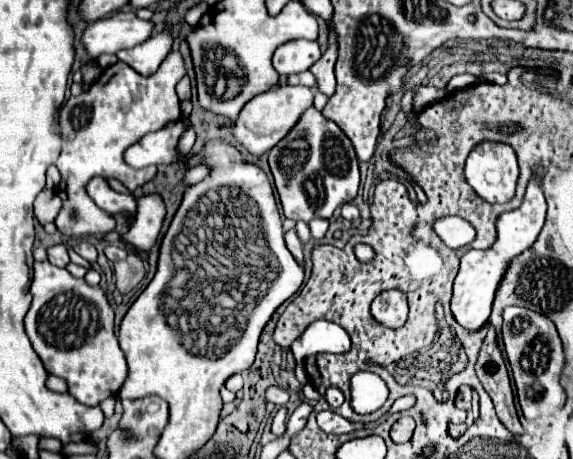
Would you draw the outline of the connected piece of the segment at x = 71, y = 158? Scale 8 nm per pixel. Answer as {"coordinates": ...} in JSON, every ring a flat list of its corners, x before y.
{"coordinates":[[170,52,160,64,158,72,144,78,134,72,128,64,118,62,102,70,100,78,80,96,70,98,60,110,60,128,64,146,56,158,62,182,58,186,58,196,62,198,62,208,54,220,58,232,64,236,84,236,84,234,108,234,114,230,114,218,98,208,86,192,86,184,94,176,114,176,128,190,138,190,140,186,156,178,157,168,149,166,136,170,124,164,122,152,136,144,142,136,164,128,168,122,180,120,180,104,176,96,176,84,182,80,184,62,180,52]]}

